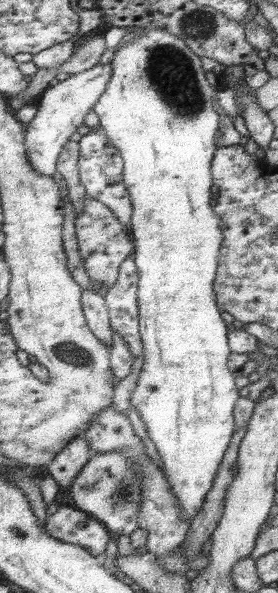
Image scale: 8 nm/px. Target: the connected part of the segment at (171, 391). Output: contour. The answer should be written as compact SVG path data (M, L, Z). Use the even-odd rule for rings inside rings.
M140 28L138 31L142 33L139 38L114 51L112 60L114 76L112 76L111 82L108 84L105 95L95 105L94 112L99 116L103 131L122 152L125 184L135 205L132 227L134 243L136 244L136 263L140 274L138 304L140 308L140 332L145 348L145 365L141 369L137 386L131 394L130 408L135 407L142 414L145 424L147 424L147 436L155 445L161 458L174 495L177 495L180 500L182 517L186 521L191 521L205 504L204 500L214 484L227 449L230 448L231 440L235 434L234 408L239 400L239 388L235 384L235 376L231 374L231 370L227 366L229 356L233 353L228 338L229 324L221 318L222 309L219 308L218 296L215 292L215 281L219 268L218 258L224 243L224 232L222 218L215 212L215 205L213 206L211 186L214 184L212 164L218 151L215 136L217 136L217 130L220 130L222 126L222 116L215 105L218 89L211 86L209 80L207 80L207 70L201 64L202 56L193 52L191 47L187 46L185 40L167 32L164 28Z

